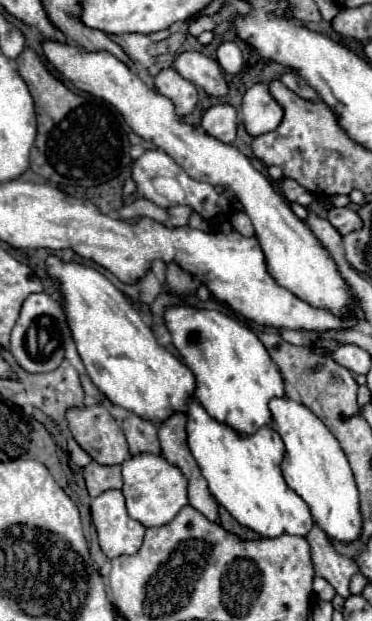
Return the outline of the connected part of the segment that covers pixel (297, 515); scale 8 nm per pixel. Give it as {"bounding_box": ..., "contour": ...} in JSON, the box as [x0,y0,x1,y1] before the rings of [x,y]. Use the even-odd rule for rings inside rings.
{"bounding_box":[186,399,314,537],"contour":[[[196,399],[188,401],[188,409],[186,409],[186,433],[188,433],[188,447],[204,475],[204,479],[208,481],[210,493],[216,497],[216,501],[228,509],[228,513],[240,523],[250,527],[252,531],[256,531],[262,537],[278,537],[282,533],[290,533],[290,535],[300,535],[304,537],[314,521],[310,515],[308,505],[302,501],[302,497],[298,497],[284,481],[282,477],[282,457],[284,457],[284,441],[282,437],[276,433],[274,427],[264,425],[262,429],[258,429],[254,435],[242,437],[238,435],[230,425],[222,425],[220,421],[214,421]]]}

